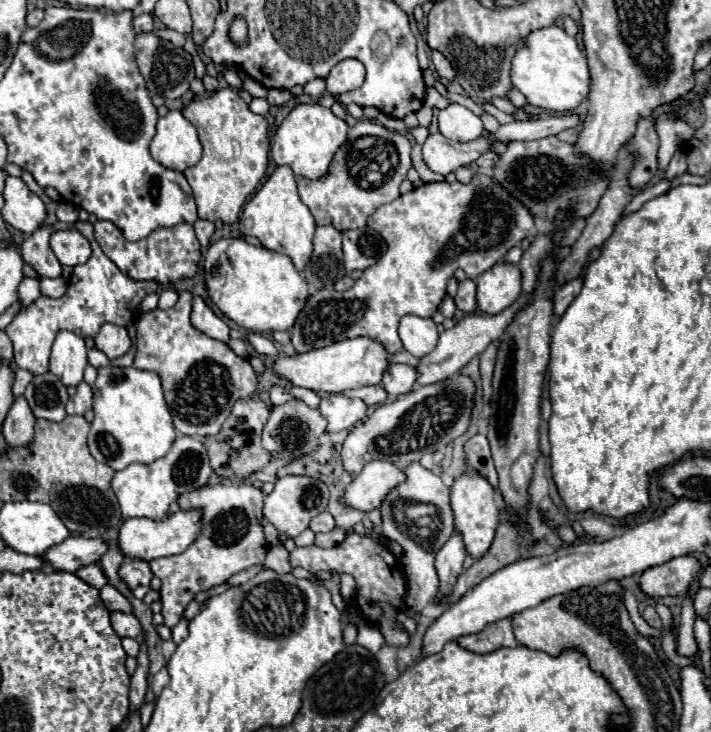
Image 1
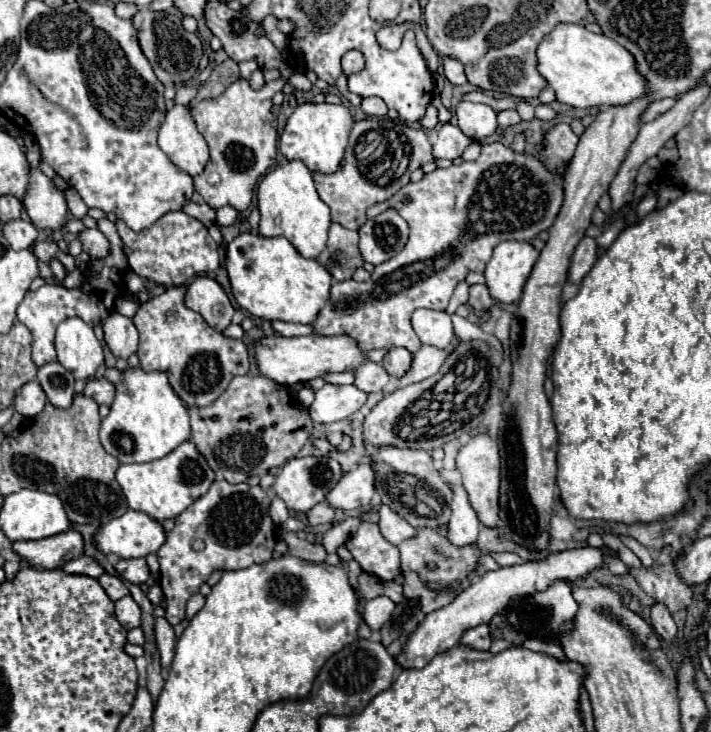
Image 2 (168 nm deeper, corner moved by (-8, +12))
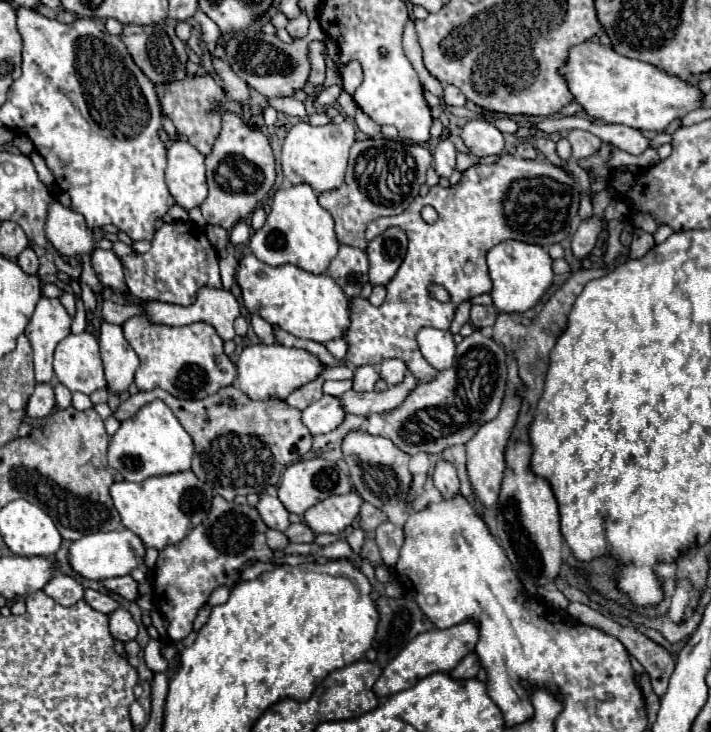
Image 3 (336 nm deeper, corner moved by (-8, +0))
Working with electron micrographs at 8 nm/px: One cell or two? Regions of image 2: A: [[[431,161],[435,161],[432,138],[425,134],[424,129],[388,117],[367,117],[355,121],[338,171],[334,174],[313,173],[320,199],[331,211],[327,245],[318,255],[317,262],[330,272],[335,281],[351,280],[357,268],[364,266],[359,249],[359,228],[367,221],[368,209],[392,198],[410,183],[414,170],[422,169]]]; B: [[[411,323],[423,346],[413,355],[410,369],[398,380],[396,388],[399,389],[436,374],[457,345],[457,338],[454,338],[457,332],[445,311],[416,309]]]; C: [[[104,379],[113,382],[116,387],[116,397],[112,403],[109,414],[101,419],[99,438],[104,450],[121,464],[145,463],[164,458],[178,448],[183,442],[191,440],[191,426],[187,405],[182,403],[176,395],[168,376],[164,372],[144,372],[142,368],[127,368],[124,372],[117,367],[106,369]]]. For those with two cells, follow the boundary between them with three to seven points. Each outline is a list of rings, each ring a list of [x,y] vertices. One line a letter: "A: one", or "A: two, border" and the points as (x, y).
A: two, border (331, 223), (340, 223), (349, 229), (358, 231)
B: two, border (455, 342), (445, 347), (423, 345)
C: one

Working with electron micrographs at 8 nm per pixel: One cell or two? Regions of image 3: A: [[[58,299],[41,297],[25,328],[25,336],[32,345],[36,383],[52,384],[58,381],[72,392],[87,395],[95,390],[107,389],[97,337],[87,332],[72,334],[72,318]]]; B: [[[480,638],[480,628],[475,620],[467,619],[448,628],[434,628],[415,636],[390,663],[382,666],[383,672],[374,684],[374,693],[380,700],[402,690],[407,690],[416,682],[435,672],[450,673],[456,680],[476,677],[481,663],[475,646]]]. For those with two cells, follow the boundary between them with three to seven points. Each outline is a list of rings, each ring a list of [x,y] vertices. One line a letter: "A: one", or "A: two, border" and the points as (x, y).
A: two, border (71, 333), (68, 333), (55, 346), (53, 351), (52, 368), (54, 380)
B: two, border (474, 651), (470, 651), (448, 672)

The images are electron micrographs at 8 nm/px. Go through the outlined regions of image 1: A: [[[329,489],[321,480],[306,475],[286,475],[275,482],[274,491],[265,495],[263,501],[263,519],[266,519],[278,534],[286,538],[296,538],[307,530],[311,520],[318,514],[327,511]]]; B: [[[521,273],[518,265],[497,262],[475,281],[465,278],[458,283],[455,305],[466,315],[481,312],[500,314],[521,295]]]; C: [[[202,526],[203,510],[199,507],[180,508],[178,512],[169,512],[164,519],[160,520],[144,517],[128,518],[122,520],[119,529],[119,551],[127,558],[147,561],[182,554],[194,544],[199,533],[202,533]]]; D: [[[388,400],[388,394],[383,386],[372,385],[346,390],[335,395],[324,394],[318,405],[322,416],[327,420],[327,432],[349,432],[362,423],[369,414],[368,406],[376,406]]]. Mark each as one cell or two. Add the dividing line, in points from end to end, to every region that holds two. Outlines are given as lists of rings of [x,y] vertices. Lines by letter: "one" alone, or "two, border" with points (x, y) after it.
A: one
B: two, border (475, 281), (475, 302), (478, 311)
C: one
D: two, border (340, 393), (348, 397), (362, 399), (368, 405)

